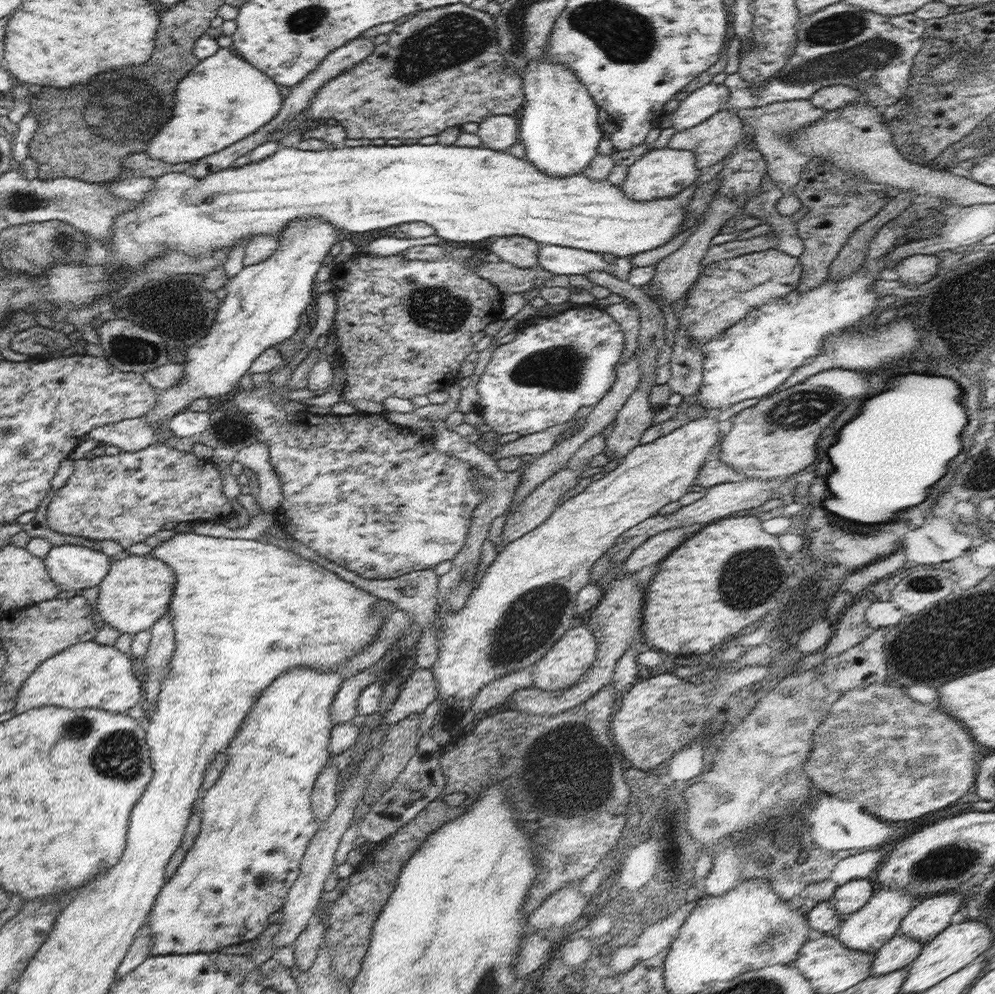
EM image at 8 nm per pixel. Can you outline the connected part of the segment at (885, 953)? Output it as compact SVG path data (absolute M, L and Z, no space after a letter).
M906 935L893 936L876 952L870 977L887 975L889 972L908 967L918 958L923 945L919 940Z

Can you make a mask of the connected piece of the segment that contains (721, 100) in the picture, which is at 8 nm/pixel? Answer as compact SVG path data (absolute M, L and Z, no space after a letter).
M708 83L692 91L670 114L674 122L672 127L681 131L708 120L710 116L726 108L729 96L729 88L724 83Z

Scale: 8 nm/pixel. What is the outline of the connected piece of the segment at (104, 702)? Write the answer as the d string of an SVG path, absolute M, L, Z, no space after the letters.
M94 640L81 642L70 646L45 660L28 677L20 689L15 705L14 715L20 715L32 708L54 705L66 709L78 710L84 708L101 709L110 713L127 713L135 705L144 703L144 682L140 682L132 672L132 656L120 652L115 645L100 645Z

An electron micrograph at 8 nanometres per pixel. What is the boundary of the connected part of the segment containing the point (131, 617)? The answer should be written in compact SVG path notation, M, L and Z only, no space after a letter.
M153 551L146 555L129 555L111 563L105 579L99 584L97 609L100 618L121 634L136 634L151 629L154 623L169 612L176 577L165 562L158 560Z

